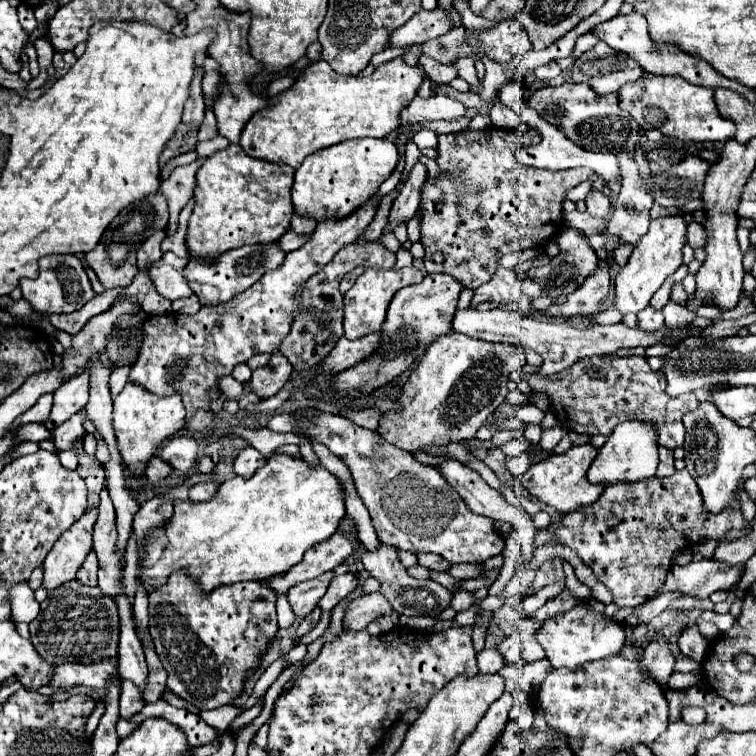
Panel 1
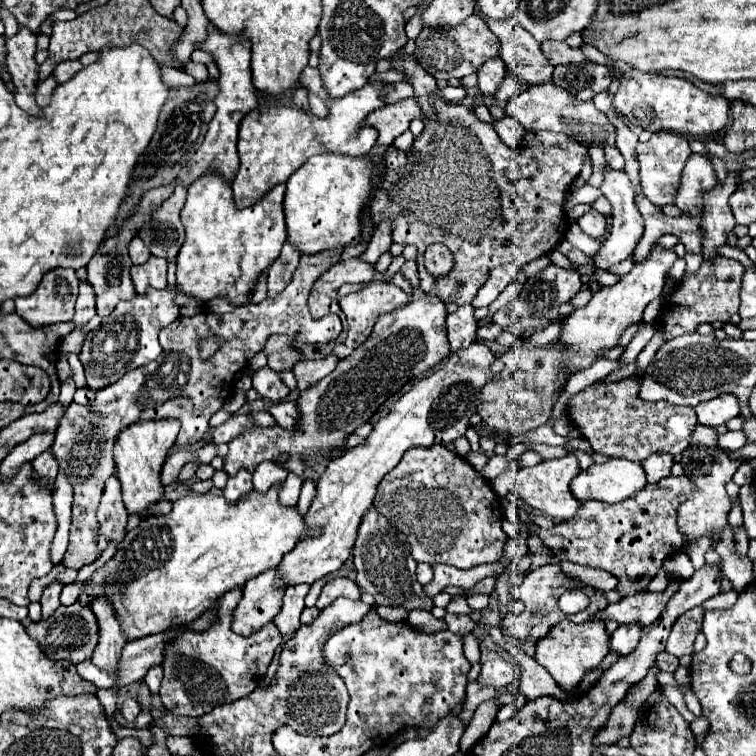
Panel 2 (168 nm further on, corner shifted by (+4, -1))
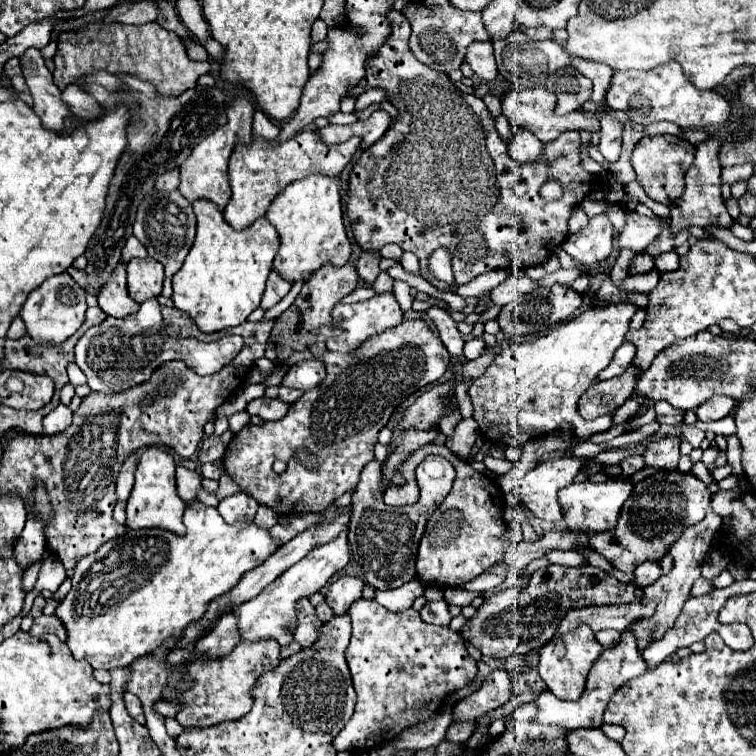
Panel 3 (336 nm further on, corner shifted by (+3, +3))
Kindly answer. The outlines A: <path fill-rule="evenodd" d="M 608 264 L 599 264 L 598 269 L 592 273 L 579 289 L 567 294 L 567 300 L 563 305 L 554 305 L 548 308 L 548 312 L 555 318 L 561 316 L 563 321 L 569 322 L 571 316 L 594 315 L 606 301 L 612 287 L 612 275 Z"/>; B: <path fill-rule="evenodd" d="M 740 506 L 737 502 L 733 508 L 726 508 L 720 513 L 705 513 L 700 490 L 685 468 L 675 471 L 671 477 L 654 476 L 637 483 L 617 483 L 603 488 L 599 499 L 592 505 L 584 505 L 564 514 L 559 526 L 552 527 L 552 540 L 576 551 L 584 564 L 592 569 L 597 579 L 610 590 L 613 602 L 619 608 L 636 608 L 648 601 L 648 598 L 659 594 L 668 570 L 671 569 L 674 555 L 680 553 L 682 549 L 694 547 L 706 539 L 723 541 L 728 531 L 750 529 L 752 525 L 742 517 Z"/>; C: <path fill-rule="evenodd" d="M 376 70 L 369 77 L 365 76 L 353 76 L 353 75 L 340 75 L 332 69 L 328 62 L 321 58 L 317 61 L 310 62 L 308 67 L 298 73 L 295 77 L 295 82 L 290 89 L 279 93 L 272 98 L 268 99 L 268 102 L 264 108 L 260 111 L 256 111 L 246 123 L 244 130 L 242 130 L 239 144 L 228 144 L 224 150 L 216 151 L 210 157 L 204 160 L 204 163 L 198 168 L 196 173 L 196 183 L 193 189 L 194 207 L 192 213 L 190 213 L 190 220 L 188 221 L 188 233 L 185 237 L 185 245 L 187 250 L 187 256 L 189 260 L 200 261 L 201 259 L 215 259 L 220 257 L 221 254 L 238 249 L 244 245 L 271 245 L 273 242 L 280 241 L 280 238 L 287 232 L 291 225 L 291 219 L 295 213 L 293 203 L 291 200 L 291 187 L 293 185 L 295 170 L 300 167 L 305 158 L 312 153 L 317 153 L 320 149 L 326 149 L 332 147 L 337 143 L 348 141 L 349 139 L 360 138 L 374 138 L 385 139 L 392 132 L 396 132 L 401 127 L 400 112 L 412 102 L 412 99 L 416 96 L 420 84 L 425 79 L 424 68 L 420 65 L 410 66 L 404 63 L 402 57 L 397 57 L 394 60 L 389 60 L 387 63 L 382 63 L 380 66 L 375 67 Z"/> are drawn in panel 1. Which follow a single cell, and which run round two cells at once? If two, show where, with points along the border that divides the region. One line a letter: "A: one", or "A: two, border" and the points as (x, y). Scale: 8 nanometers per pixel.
A: one
B: one
C: two, border (239, 143), (239, 146), (252, 157), (278, 164), (288, 164), (295, 169)

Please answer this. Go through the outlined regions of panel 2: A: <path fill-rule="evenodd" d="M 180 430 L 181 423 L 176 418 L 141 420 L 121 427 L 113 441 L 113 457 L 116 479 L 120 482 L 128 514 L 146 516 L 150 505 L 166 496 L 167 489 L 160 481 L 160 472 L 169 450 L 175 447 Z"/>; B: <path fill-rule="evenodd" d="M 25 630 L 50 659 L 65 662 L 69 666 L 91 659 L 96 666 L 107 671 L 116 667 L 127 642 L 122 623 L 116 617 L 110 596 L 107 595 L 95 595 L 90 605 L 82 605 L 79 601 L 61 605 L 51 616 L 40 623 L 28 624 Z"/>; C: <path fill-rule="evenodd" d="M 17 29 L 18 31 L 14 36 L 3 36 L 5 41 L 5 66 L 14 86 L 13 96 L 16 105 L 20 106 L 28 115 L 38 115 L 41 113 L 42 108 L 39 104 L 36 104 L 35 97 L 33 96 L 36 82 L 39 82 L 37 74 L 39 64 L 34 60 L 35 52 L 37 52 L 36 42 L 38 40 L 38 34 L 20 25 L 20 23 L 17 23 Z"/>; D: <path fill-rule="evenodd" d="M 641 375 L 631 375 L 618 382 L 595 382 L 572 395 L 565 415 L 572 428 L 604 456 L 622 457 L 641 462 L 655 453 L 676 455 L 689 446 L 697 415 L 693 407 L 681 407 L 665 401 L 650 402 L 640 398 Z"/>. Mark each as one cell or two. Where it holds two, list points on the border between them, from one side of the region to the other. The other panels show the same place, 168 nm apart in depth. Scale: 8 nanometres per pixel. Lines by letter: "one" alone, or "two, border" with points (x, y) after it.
A: one
B: two, border (89, 605), (97, 619), (98, 627), (98, 641), (91, 654), (91, 658)
C: one
D: one

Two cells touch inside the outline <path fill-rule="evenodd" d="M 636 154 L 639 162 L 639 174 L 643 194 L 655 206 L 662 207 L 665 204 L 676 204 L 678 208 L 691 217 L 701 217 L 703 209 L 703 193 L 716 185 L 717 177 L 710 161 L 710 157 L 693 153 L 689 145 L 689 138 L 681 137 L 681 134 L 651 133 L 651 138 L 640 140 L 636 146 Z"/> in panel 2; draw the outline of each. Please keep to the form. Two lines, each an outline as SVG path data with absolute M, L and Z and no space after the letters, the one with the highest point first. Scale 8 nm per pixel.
M651 133L651 138L639 141L636 146L636 154L642 191L646 198L659 207L665 204L674 204L674 193L679 186L684 165L687 158L693 154L689 145L689 138L681 137L681 134Z
M693 153L687 158L679 186L674 193L675 204L691 217L701 217L703 193L716 185L717 177L710 157Z

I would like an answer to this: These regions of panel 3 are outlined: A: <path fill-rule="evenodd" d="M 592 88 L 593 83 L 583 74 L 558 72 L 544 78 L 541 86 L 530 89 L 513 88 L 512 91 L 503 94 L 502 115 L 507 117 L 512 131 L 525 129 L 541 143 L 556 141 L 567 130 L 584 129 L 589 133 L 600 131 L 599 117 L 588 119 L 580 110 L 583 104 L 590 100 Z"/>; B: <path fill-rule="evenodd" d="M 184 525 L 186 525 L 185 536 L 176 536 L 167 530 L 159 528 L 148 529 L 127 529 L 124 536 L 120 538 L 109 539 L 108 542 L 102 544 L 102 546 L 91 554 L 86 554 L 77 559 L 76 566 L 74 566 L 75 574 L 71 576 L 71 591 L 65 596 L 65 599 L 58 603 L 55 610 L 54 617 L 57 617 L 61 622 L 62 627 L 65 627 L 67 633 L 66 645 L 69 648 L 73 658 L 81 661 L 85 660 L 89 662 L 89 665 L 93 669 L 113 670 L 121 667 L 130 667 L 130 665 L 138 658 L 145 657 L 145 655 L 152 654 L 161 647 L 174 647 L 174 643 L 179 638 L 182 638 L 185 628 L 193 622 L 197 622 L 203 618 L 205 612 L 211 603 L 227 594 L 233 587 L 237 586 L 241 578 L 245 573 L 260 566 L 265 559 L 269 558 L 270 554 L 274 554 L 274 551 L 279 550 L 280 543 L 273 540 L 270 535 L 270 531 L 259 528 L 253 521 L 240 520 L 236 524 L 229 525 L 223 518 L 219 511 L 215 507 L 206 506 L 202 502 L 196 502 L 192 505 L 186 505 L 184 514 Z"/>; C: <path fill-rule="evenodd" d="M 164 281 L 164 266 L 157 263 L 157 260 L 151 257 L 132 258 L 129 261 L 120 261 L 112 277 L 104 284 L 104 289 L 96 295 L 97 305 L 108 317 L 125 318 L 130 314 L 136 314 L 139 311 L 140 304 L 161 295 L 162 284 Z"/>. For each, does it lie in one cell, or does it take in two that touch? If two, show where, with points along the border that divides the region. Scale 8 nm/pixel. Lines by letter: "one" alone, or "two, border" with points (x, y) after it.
A: two, border (542, 84), (555, 96), (553, 111), (556, 114), (560, 115), (573, 110), (580, 110)
B: one
C: two, border (125, 262), (127, 293), (139, 304)

